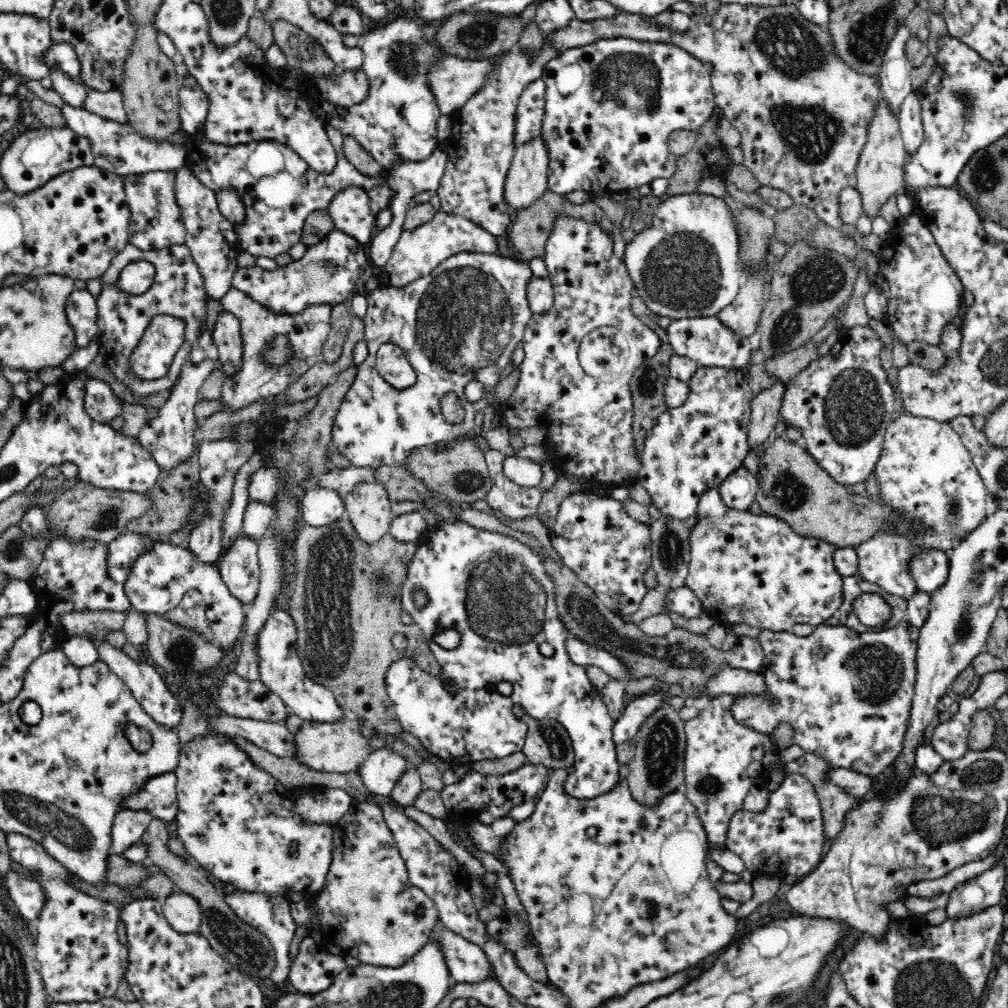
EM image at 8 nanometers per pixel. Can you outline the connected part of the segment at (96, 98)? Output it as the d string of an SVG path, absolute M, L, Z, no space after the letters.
M92 88L87 89L83 107L106 120L126 123L127 114L123 105L123 96L120 90L100 92Z

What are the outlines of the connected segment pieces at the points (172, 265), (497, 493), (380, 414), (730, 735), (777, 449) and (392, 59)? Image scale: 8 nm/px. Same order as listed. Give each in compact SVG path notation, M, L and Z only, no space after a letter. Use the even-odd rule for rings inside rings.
M130 244L118 252L113 258L109 268L99 278L99 286L102 292L96 296L97 315L98 315L98 334L97 341L102 349L106 365L114 374L116 380L124 382L138 398L148 398L152 394L158 394L162 390L170 390L174 382L178 382L182 368L190 359L190 350L196 344L202 324L206 322L207 293L204 287L203 276L192 259L190 250L185 244L172 244L169 248L142 250ZM147 261L155 268L155 278L152 287L144 293L134 295L126 290L117 288L118 276L122 270L130 264ZM168 315L184 321L185 334L184 342L177 350L169 372L163 377L153 381L130 377L129 361L132 357L132 350L140 342L148 324L156 316Z
M495 449L485 452L485 461L490 471L491 489L486 502L491 509L499 510L512 520L528 519L537 514L543 493L540 489L526 489L514 484L503 471L504 453Z
M462 252L453 254L432 272L405 288L395 288L384 283L365 296L367 312L363 318L363 340L366 341L369 354L358 366L358 374L334 417L332 440L337 452L346 456L351 466L366 466L373 471L384 465L402 465L415 448L447 441L452 444L463 437L470 437L474 428L474 414L486 406L486 400L468 401L464 388L470 380L478 380L484 388L484 394L496 386L500 374L510 362L512 352L521 343L533 315L527 300L532 278L535 277L529 263L504 258L496 253ZM386 343L396 344L404 351L416 372L416 384L405 389L395 389L377 372L377 350ZM449 392L456 393L464 403L466 416L461 423L450 423L440 410L440 399Z
M722 694L701 705L698 716L685 722L687 746L683 791L697 808L699 819L707 832L709 849L727 847L726 832L730 818L734 812L742 810L748 790L754 784L761 783L769 771L785 771L785 766L780 765L780 750L771 738L732 717L735 704L745 696Z
M785 436L775 438L761 452L757 476L759 488L755 509L784 520L794 532L804 537L820 539L837 548L856 547L880 528L880 520L888 520L888 508L884 508L880 500L862 498L837 483L808 454L802 442L794 442Z
M398 18L386 26L374 28L374 32L368 32L363 36L362 42L363 72L369 82L368 96L354 106L340 110L340 116L336 114L331 118L331 126L336 127L344 136L350 135L358 140L364 150L368 151L376 162L382 165L382 172L386 174L402 162L418 162L426 160L439 146L437 127L440 116L443 115L439 109L439 103L431 91L430 72L428 68L436 62L438 46L436 42L428 42L422 38L420 24L414 22L414 18Z

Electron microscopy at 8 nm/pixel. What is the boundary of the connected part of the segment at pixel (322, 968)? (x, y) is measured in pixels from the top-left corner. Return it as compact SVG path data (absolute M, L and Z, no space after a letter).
M308 934L301 939L298 954L289 970L290 990L312 994L322 992L332 986L345 968L358 965L362 964L351 956L326 951L324 945L315 944Z

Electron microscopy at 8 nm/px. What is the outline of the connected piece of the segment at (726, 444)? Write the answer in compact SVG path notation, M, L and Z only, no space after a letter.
M699 367L697 372L692 375L689 380L689 395L687 402L682 406L676 408L668 408L662 415L656 419L656 424L652 427L650 435L644 441L644 448L641 452L641 468L639 470L638 480L640 484L648 491L648 494L652 496L651 505L655 506L661 514L669 516L676 520L686 520L697 512L697 505L699 504L700 498L703 496L706 489L718 488L722 484L723 480L727 479L729 474L732 474L735 470L742 467L742 460L746 458L748 454L748 425L751 417L751 400L754 398L754 391L750 388L749 382L746 380L744 370L740 369L728 369L718 367Z

